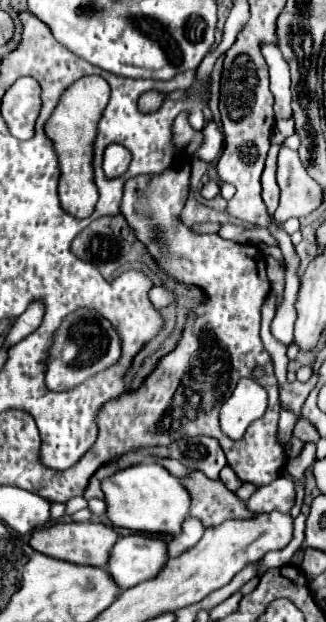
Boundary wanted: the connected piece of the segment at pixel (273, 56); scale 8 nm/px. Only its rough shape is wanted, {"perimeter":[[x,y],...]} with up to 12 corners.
{"perimeter":[[262,43],[276,119],[292,119],[291,76],[280,49]]}

